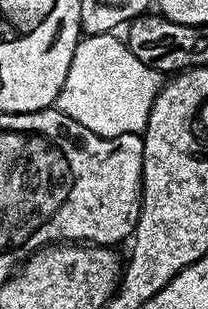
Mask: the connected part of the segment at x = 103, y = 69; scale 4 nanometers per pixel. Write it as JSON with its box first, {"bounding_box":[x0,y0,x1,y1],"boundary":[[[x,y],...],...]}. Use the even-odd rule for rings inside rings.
{"bounding_box":[57,34,161,136],"boundary":[[[108,34],[80,39],[57,101],[60,112],[73,118],[73,122],[81,122],[85,130],[93,130],[98,136],[142,134],[161,87],[160,73],[145,66],[145,62],[141,62],[141,58],[137,58],[137,54],[127,49],[126,43],[117,37]]]}

